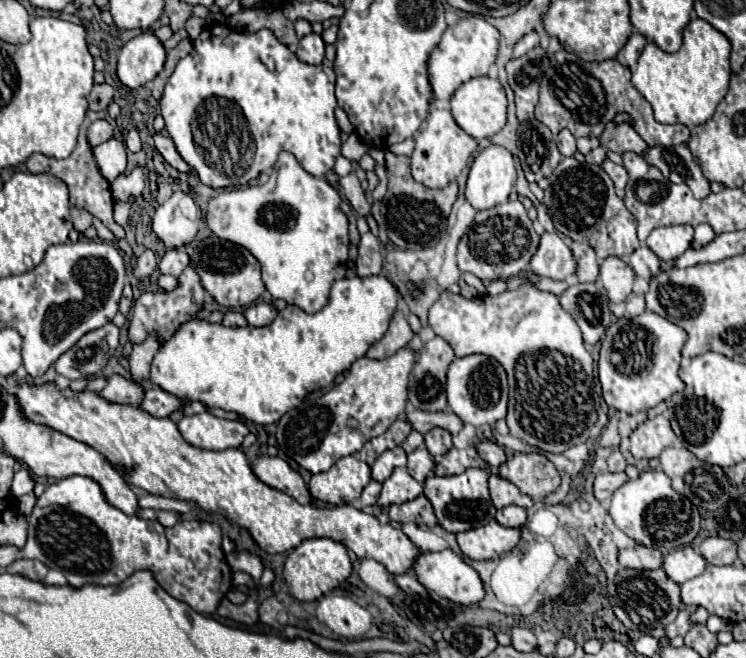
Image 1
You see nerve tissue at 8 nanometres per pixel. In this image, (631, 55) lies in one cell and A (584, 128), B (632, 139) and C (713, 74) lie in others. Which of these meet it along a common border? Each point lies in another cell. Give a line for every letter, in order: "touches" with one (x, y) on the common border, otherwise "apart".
A: touches (623, 64)
B: apart
C: touches (639, 56)

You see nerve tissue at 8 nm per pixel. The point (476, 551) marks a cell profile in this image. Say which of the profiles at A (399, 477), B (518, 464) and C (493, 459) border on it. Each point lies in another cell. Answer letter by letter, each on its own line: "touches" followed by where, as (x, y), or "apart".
A: apart
B: apart
C: apart

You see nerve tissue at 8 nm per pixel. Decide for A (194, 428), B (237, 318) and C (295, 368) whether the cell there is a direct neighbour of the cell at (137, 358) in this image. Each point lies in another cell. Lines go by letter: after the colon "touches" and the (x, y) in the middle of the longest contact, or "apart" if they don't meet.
A: apart
B: apart
C: touches (152, 359)

